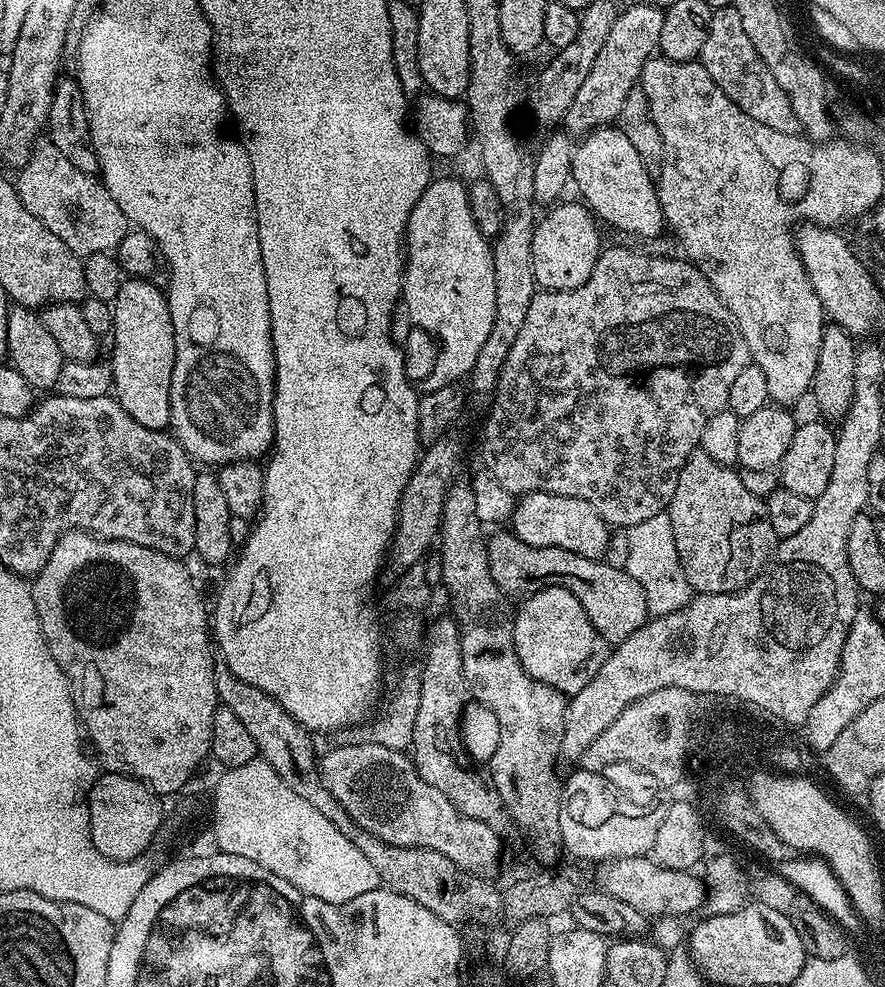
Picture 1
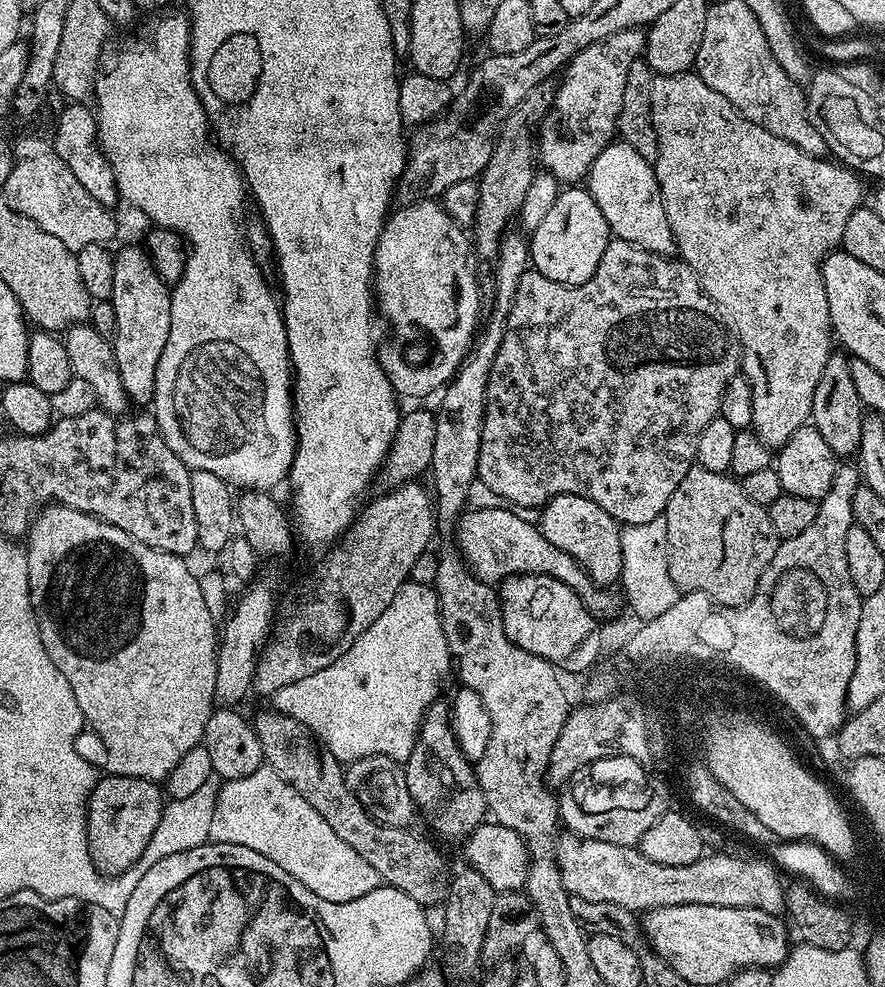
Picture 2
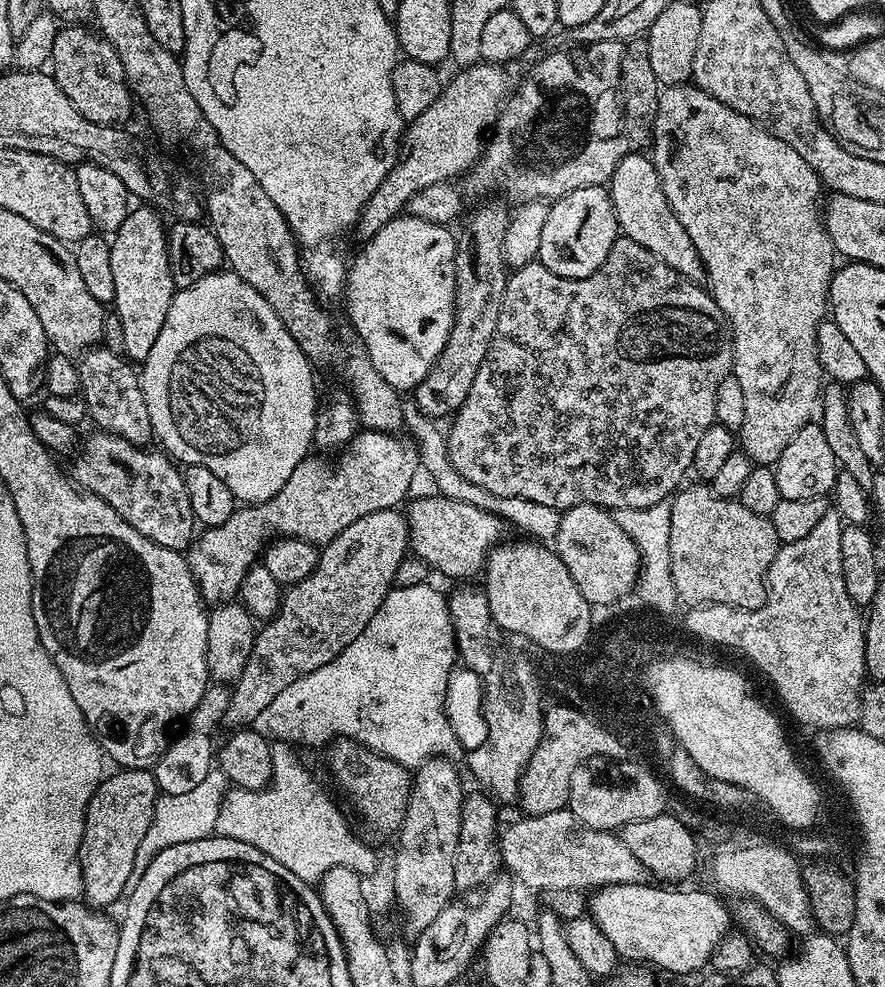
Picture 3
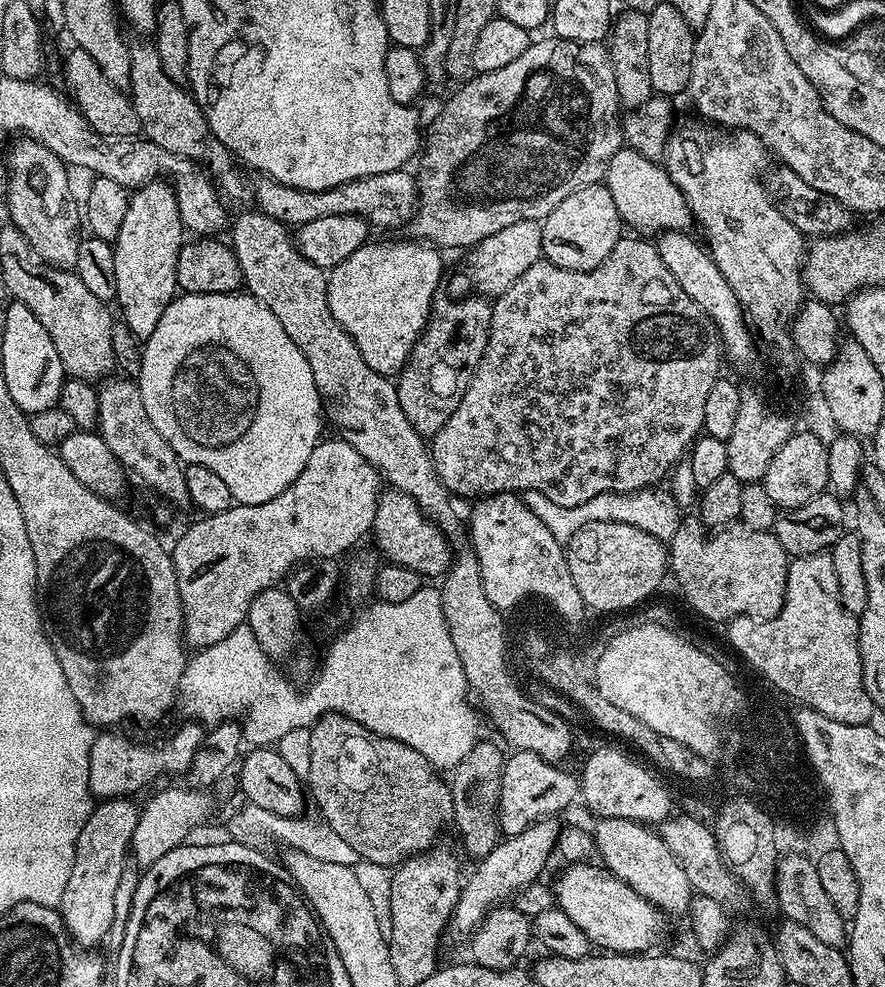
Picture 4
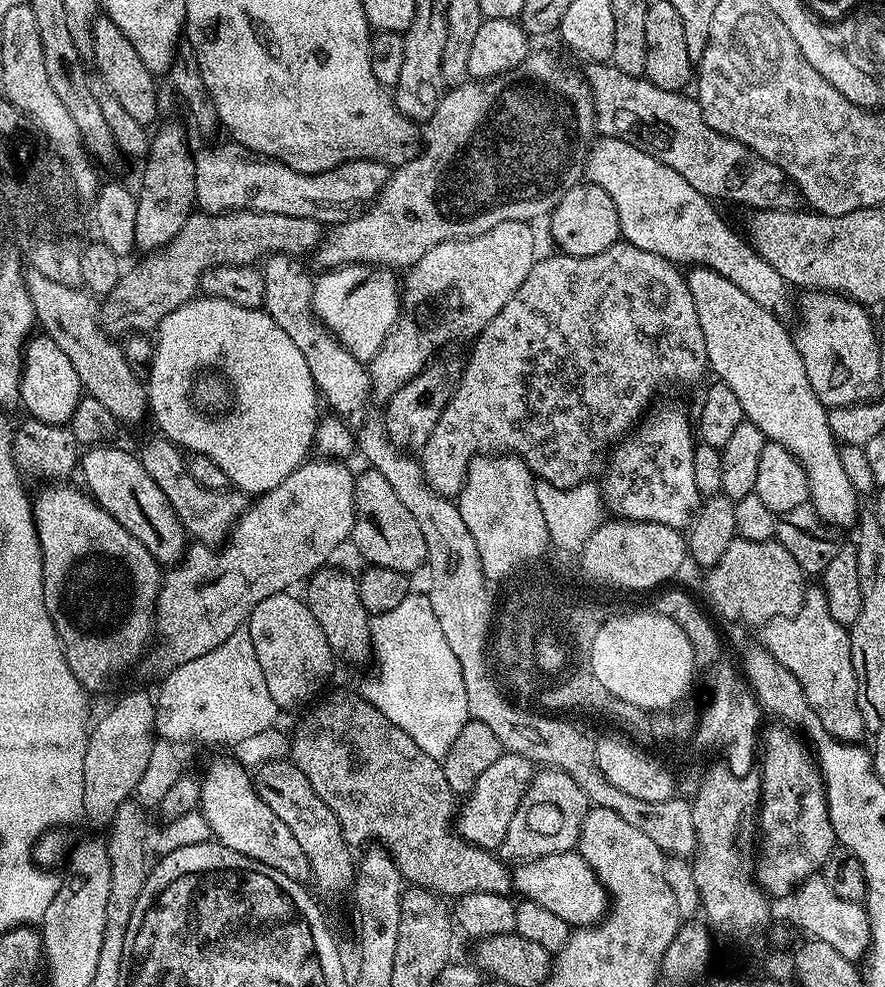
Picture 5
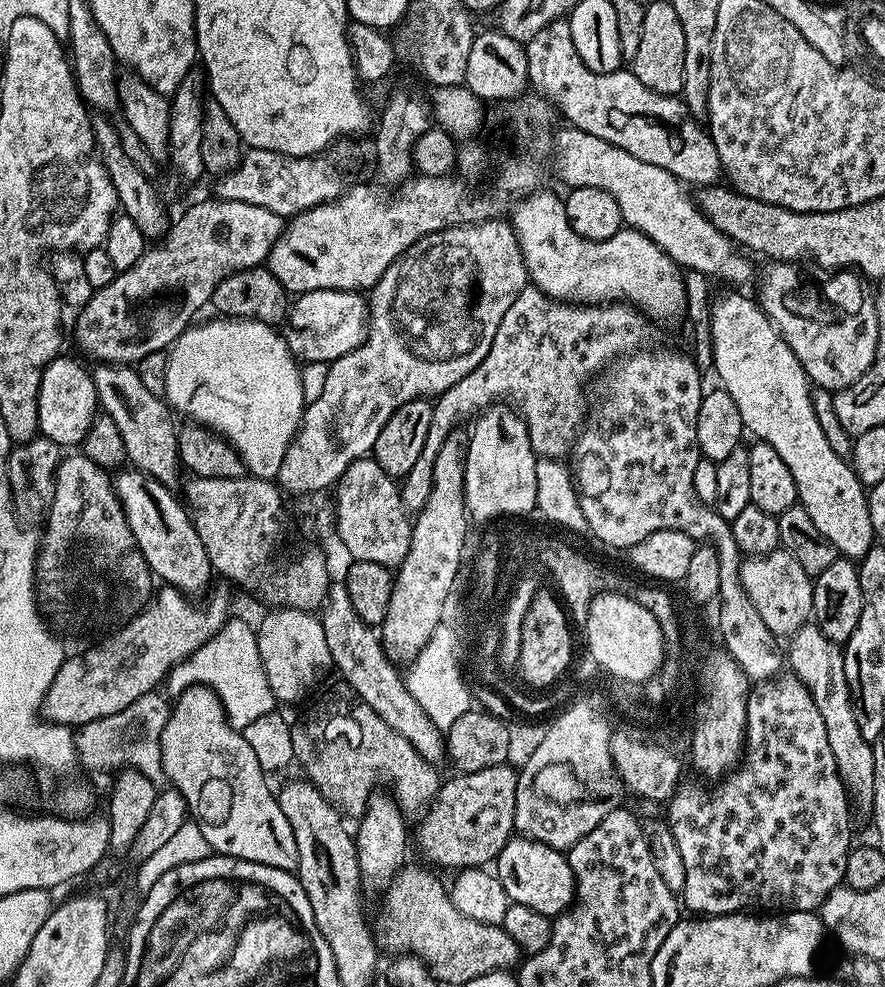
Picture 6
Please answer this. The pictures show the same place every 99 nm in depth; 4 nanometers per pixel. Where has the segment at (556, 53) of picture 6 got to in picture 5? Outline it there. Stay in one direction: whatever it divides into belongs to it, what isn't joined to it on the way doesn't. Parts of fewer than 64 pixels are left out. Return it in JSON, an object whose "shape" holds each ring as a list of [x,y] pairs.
{"shape":[[[592,62],[587,67],[586,79],[592,91],[592,101],[596,104],[596,128],[601,137],[622,138],[646,150],[651,156],[658,158],[658,162],[682,174],[683,178],[698,190],[698,193],[708,197],[712,202],[733,200],[736,204],[745,204],[748,210],[765,208],[790,212],[797,207],[796,185],[788,179],[788,175],[778,166],[774,166],[774,162],[766,162],[766,158],[754,154],[738,141],[714,131],[706,122],[700,105],[691,95],[684,92],[658,90],[658,86],[651,84],[647,78],[622,74],[622,70],[604,62]]]}

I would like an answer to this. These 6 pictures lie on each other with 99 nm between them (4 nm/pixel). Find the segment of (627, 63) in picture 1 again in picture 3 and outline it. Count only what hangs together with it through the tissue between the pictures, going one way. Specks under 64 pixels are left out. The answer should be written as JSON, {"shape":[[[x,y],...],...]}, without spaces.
{"shape":[[[611,40],[610,42],[594,42],[593,44],[585,44],[583,46],[572,46],[569,47],[569,52],[552,52],[549,56],[542,57],[533,68],[529,67],[516,91],[504,103],[504,109],[500,112],[499,118],[497,118],[490,135],[487,137],[483,152],[480,153],[475,164],[468,169],[463,177],[463,191],[467,195],[469,192],[472,196],[484,196],[480,198],[505,196],[505,198],[500,198],[507,201],[509,205],[519,206],[521,204],[528,204],[532,200],[543,200],[545,202],[558,200],[574,190],[582,190],[582,186],[607,185],[612,179],[618,162],[622,162],[622,158],[628,155],[630,151],[628,139],[622,131],[622,113],[620,111],[620,67],[622,66],[624,45],[625,41]]]}

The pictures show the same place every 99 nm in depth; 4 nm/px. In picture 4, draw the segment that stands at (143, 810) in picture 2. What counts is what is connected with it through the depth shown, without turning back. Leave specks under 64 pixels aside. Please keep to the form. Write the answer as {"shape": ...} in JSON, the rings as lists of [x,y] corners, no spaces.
{"shape":[[[132,798],[100,800],[89,811],[82,834],[78,834],[70,882],[62,890],[58,911],[72,939],[81,946],[96,946],[99,940],[101,943],[114,922],[114,893],[122,879],[122,870],[130,862],[128,847],[140,824],[136,802]]]}

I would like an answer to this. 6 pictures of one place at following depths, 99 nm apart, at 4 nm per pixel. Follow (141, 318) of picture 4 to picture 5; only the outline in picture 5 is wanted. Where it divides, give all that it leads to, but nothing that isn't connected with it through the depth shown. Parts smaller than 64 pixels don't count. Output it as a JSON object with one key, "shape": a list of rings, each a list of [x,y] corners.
{"shape":[[[164,124],[151,137],[143,164],[144,173],[140,176],[136,198],[138,222],[134,222],[134,238],[137,249],[160,250],[175,238],[178,230],[182,230],[189,216],[193,215],[196,204],[196,157],[193,149],[188,149],[187,134],[176,124]]]}

